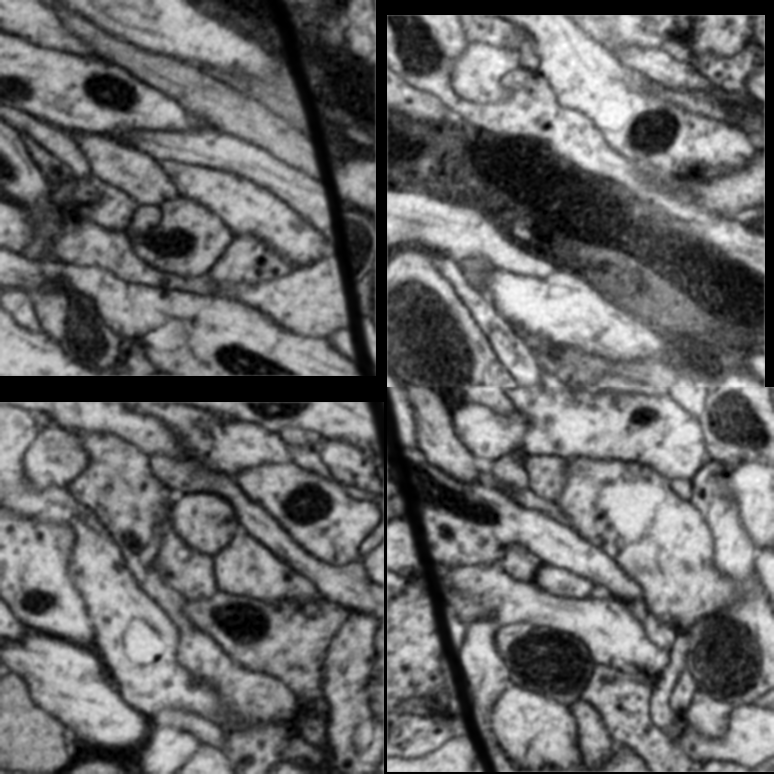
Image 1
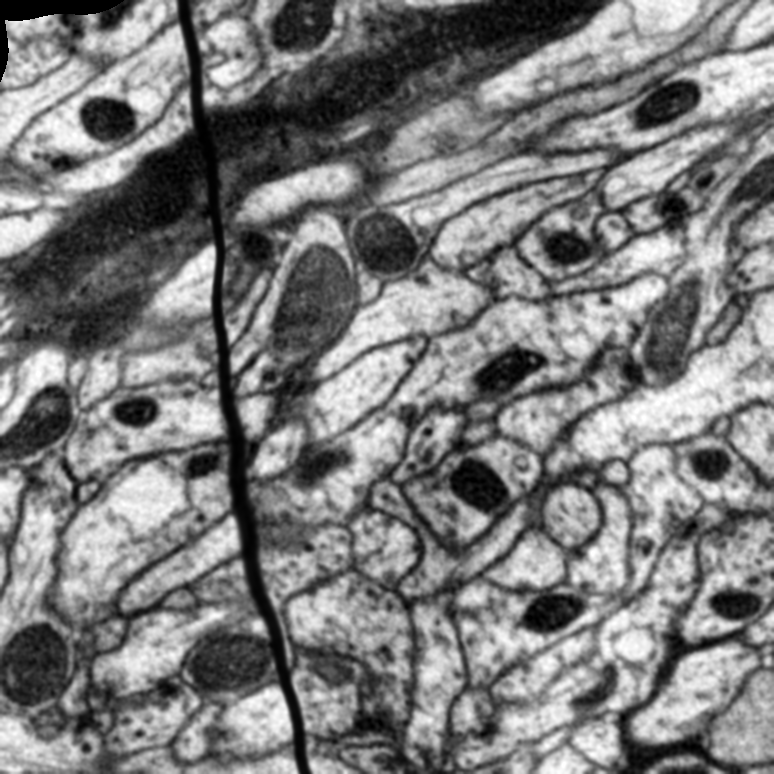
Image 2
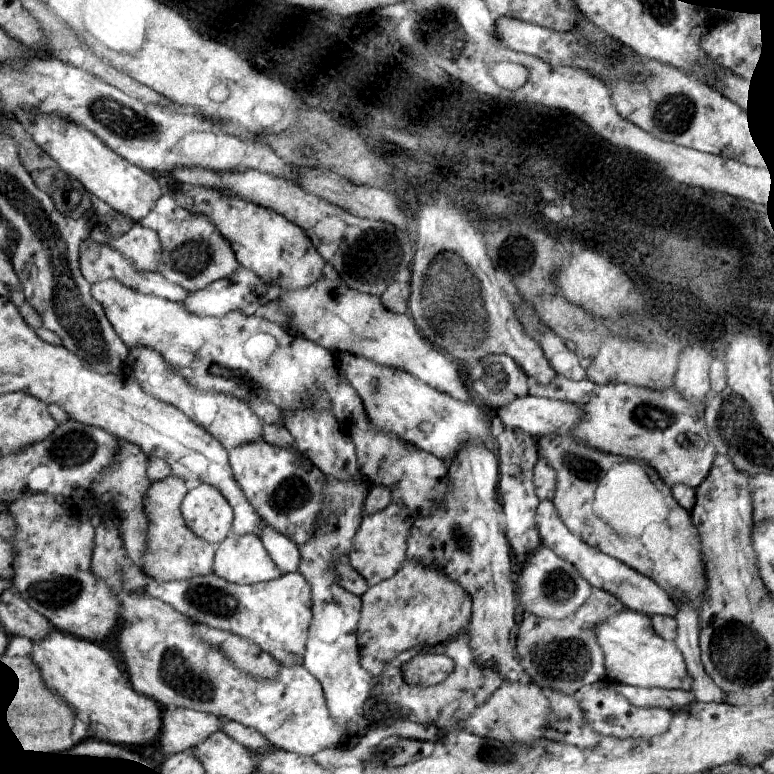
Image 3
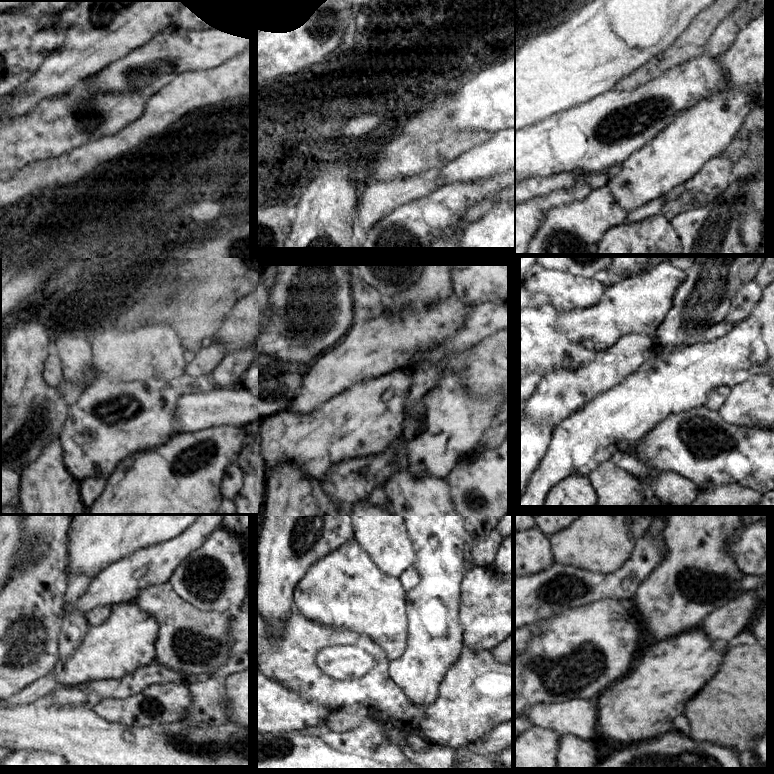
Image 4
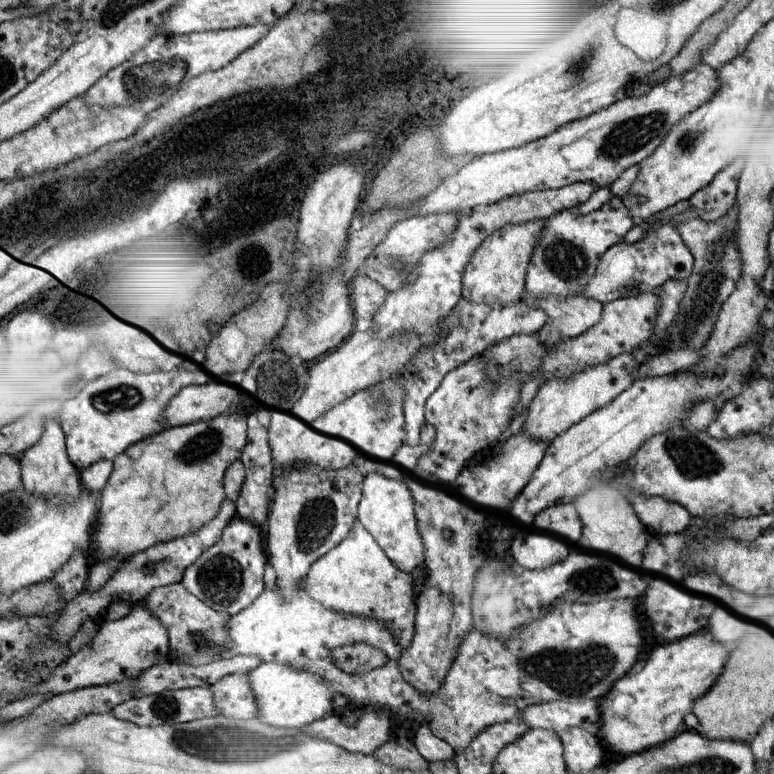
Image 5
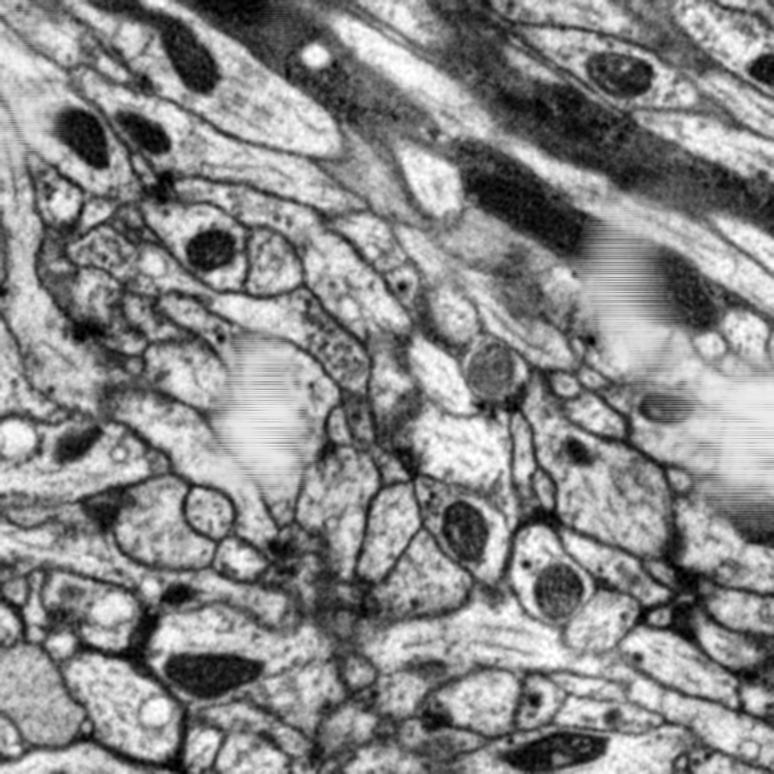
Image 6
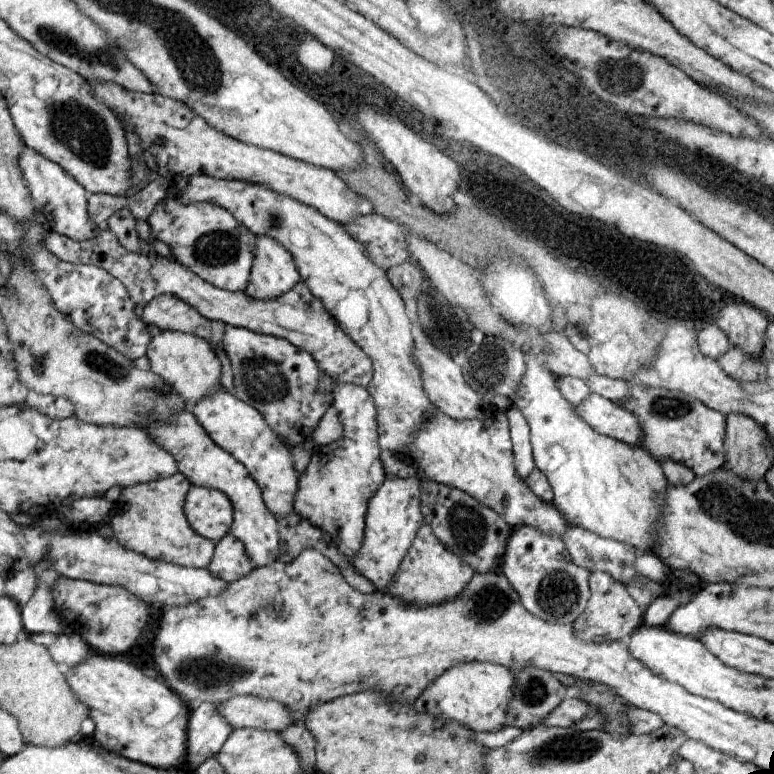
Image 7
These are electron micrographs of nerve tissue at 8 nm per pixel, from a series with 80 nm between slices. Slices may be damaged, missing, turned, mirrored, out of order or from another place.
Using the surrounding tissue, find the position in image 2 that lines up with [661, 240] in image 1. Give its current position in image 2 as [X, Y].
[118, 219]

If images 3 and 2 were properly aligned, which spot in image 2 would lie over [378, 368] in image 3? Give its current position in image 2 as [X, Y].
[382, 356]

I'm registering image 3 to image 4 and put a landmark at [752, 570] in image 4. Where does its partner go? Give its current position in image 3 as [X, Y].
[12, 578]

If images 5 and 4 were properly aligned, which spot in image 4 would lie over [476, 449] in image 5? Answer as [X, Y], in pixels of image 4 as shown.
[475, 440]

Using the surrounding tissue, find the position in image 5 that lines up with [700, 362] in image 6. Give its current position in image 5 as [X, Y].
[77, 354]

